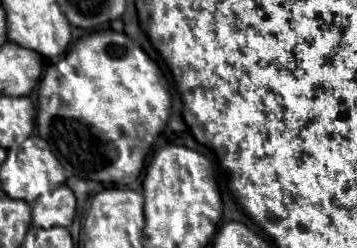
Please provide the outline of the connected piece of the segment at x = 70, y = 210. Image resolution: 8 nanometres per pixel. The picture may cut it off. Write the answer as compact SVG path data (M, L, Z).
M60 185L54 191L40 195L32 205L32 225L50 229L50 227L70 227L76 213L76 199L74 193Z

